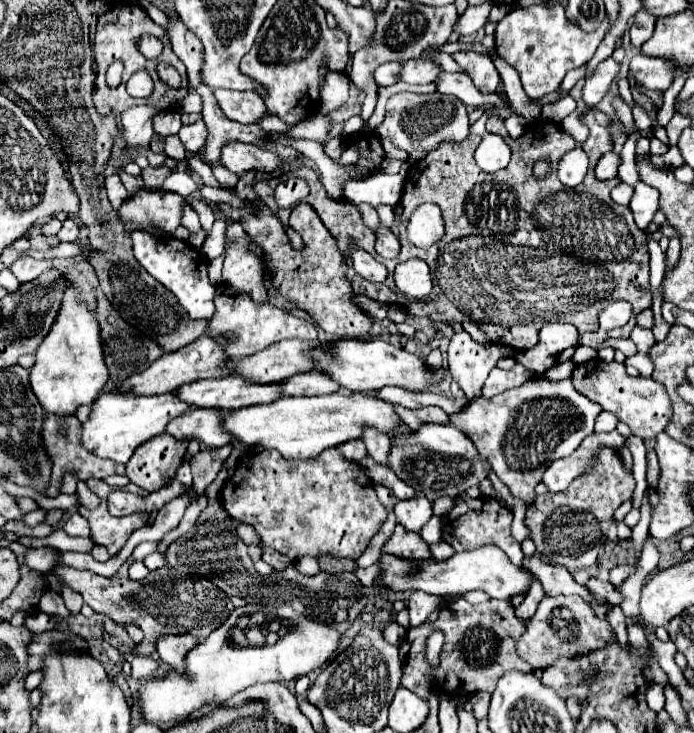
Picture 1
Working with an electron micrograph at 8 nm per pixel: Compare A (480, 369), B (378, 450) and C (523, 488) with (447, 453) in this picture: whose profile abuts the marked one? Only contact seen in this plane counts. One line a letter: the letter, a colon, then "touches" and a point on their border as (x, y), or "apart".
A: apart
B: touches (390, 451)
C: touches (473, 443)

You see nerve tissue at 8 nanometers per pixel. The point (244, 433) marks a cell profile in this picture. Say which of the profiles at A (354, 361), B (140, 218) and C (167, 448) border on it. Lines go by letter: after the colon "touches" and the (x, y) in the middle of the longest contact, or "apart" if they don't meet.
A: touches (356, 391)
B: apart
C: apart

